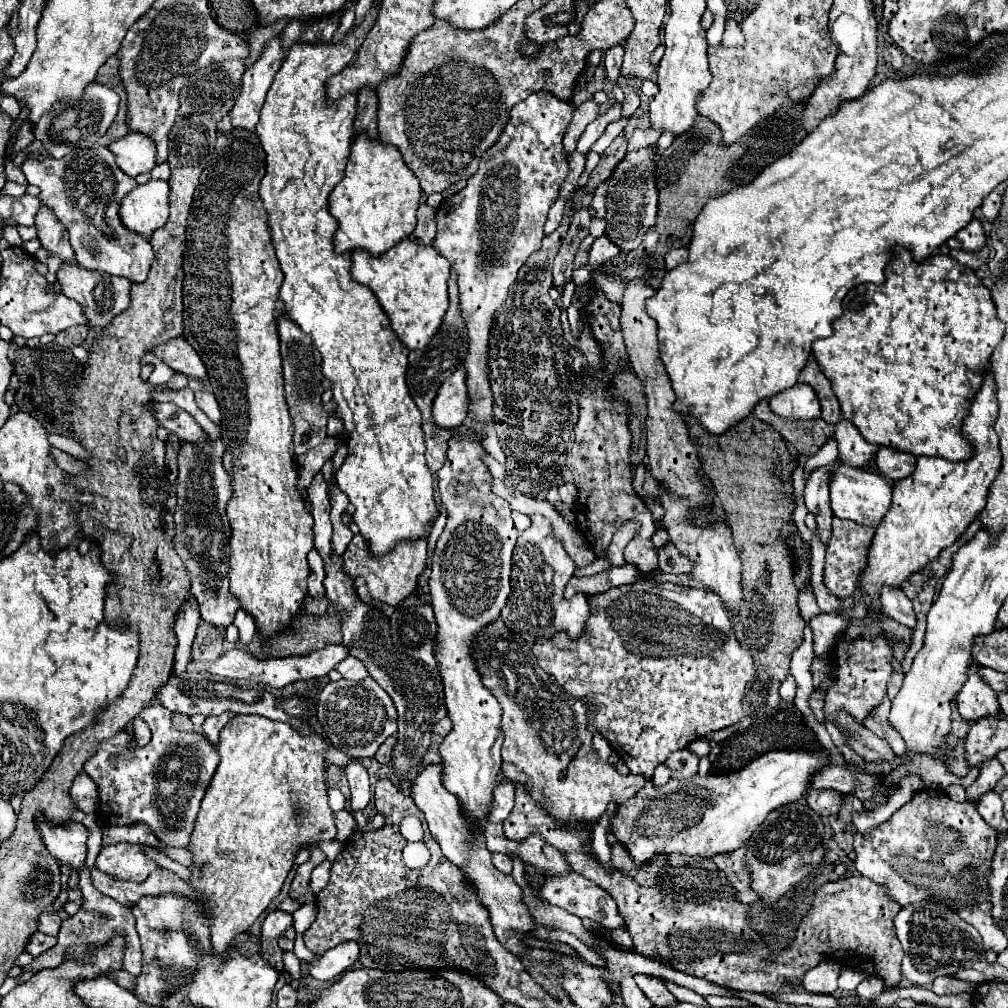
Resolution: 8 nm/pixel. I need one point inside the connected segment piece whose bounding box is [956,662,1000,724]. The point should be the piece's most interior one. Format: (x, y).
(976, 700)

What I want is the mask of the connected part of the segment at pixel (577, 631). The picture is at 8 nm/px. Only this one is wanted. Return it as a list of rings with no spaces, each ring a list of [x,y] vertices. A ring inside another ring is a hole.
[[[530,514],[530,520],[530,528],[520,532],[518,544],[514,546],[514,564],[510,574],[512,590],[500,618],[512,632],[524,632],[526,636],[522,638],[528,638],[532,644],[538,638],[550,638],[562,630],[568,632],[570,638],[578,638],[582,636],[584,624],[590,616],[588,598],[582,593],[570,600],[562,598],[566,582],[574,576],[574,562],[564,550],[564,544],[552,534],[552,526],[546,518],[534,518],[534,514]],[[526,548],[536,548],[544,558],[534,558],[534,552],[528,552],[526,556]]]

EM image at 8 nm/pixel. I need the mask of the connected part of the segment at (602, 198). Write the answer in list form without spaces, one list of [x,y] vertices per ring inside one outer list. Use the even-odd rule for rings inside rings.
[[[602,182],[596,192],[594,192],[594,200],[592,200],[592,210],[594,210],[594,218],[604,218],[606,214],[606,192],[608,192],[608,184]]]

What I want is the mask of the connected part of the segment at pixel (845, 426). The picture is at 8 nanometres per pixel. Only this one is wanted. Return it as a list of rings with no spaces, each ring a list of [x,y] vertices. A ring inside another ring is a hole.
[[[842,420],[842,424],[836,424],[836,442],[838,442],[838,460],[846,466],[854,468],[866,468],[878,450],[878,444],[866,442],[856,426],[848,420]]]

